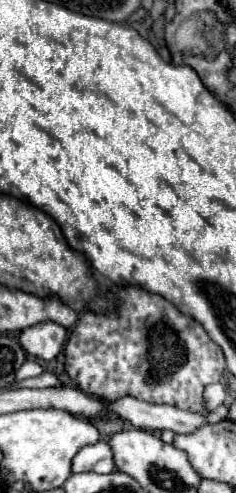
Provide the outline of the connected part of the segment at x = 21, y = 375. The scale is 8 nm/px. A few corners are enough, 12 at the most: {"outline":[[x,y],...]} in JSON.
{"outline":[[26,361],[16,379],[36,377],[44,369],[36,361]]}

